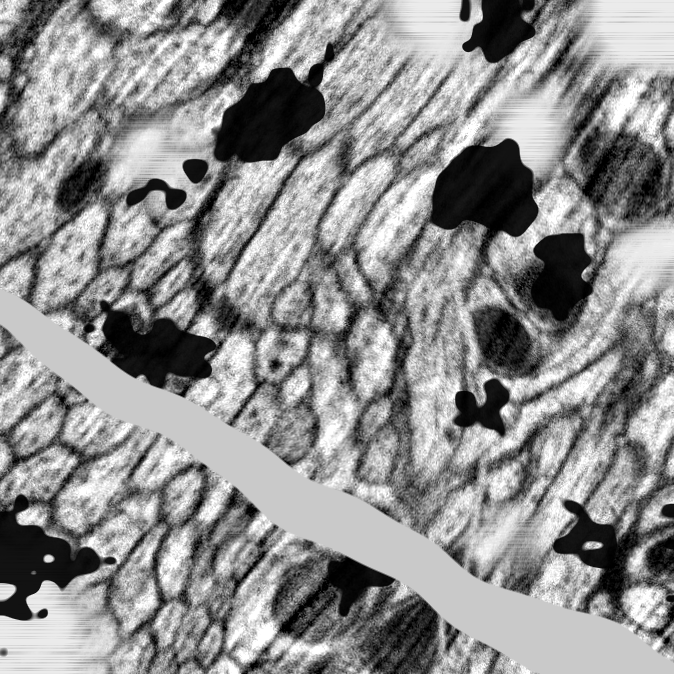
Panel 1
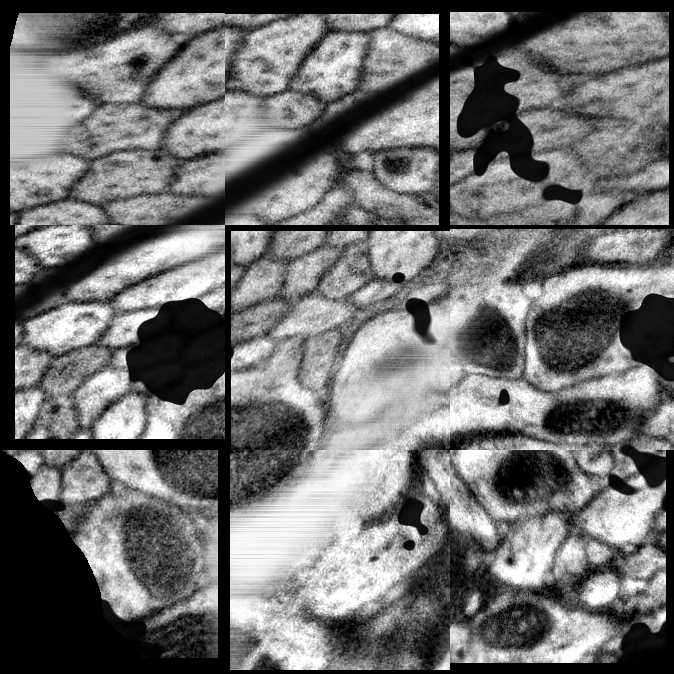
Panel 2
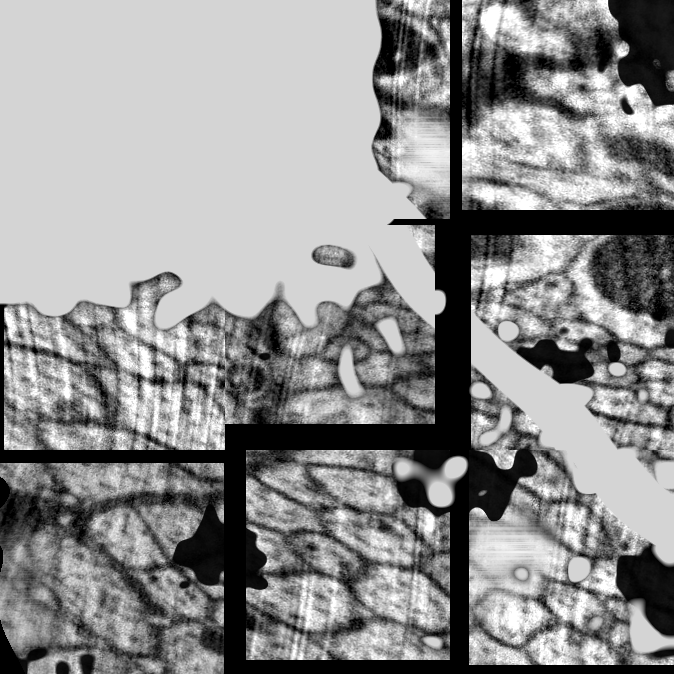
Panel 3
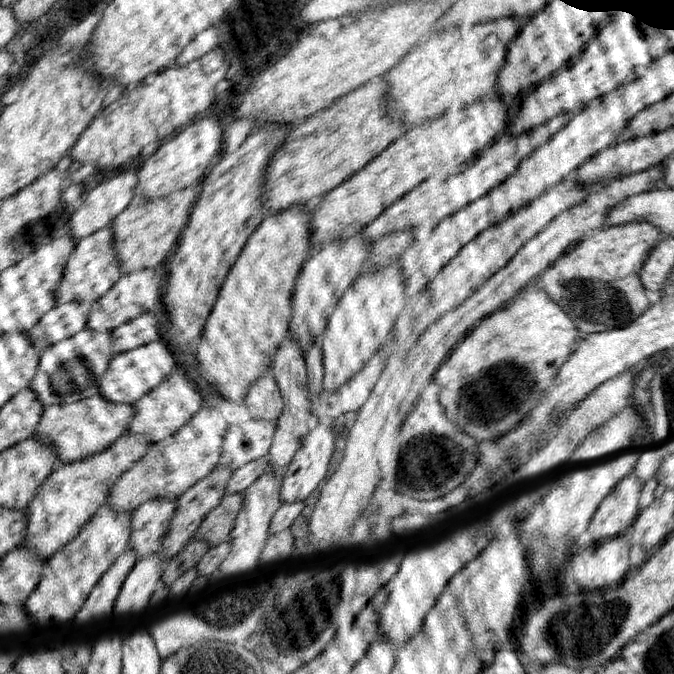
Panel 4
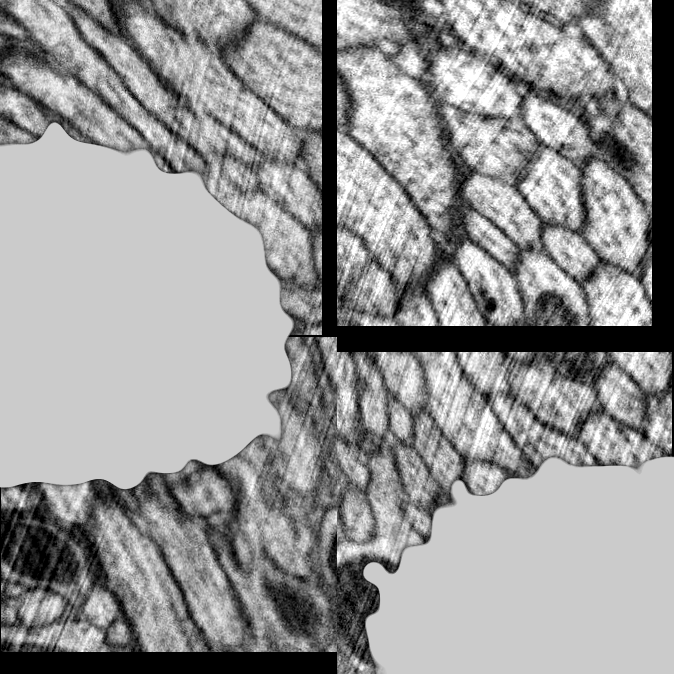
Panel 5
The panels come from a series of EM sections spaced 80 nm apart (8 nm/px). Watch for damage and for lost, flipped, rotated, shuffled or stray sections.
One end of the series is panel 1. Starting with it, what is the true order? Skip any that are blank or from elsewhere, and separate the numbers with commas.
1, 4, 5, 2, 3

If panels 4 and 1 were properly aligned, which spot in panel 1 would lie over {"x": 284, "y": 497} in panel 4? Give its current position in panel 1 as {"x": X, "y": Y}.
{"x": 364, "y": 382}

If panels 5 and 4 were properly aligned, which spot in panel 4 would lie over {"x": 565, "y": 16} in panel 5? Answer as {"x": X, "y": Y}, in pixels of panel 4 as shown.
{"x": 134, "y": 70}

